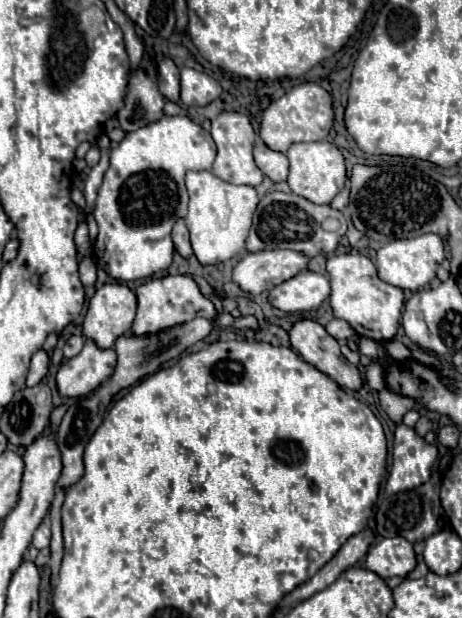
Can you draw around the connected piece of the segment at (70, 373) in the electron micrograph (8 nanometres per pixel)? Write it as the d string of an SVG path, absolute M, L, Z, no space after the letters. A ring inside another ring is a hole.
M86 340L82 352L70 360L64 360L56 384L58 392L66 398L82 398L94 392L102 382L114 374L116 354L114 350L100 350L92 340Z

